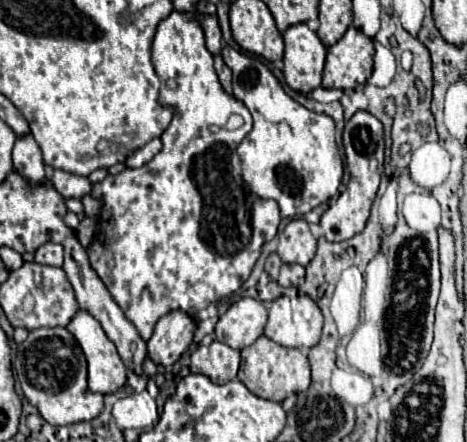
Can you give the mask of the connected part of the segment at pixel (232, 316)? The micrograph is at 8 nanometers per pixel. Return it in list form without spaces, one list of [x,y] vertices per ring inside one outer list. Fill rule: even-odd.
[[[240,298],[234,302],[216,324],[216,338],[230,348],[242,350],[256,342],[268,320],[264,304],[256,298]]]

